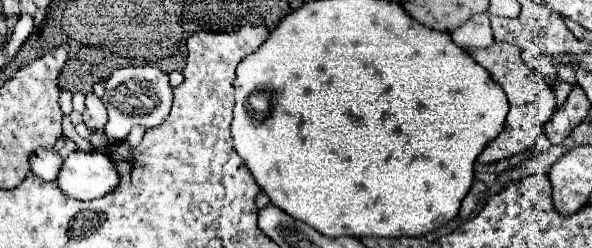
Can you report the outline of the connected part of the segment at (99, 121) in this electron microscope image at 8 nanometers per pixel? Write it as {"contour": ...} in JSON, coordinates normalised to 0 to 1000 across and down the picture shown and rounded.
{"contour":[[[159,379],[145,387],[145,444],[142,444],[142,500],[149,524],[155,532],[176,532],[176,500],[179,500],[179,435],[172,419],[172,403]]]}

